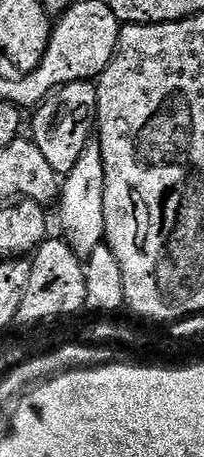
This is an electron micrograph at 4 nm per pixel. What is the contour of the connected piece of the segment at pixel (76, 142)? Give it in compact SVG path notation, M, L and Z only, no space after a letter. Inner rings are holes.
M77 81L57 88L34 108L35 120L31 123L30 138L41 149L45 161L53 165L60 177L65 177L77 165L81 153L85 153L87 144L92 142L93 132L99 117L99 89L94 82Z

